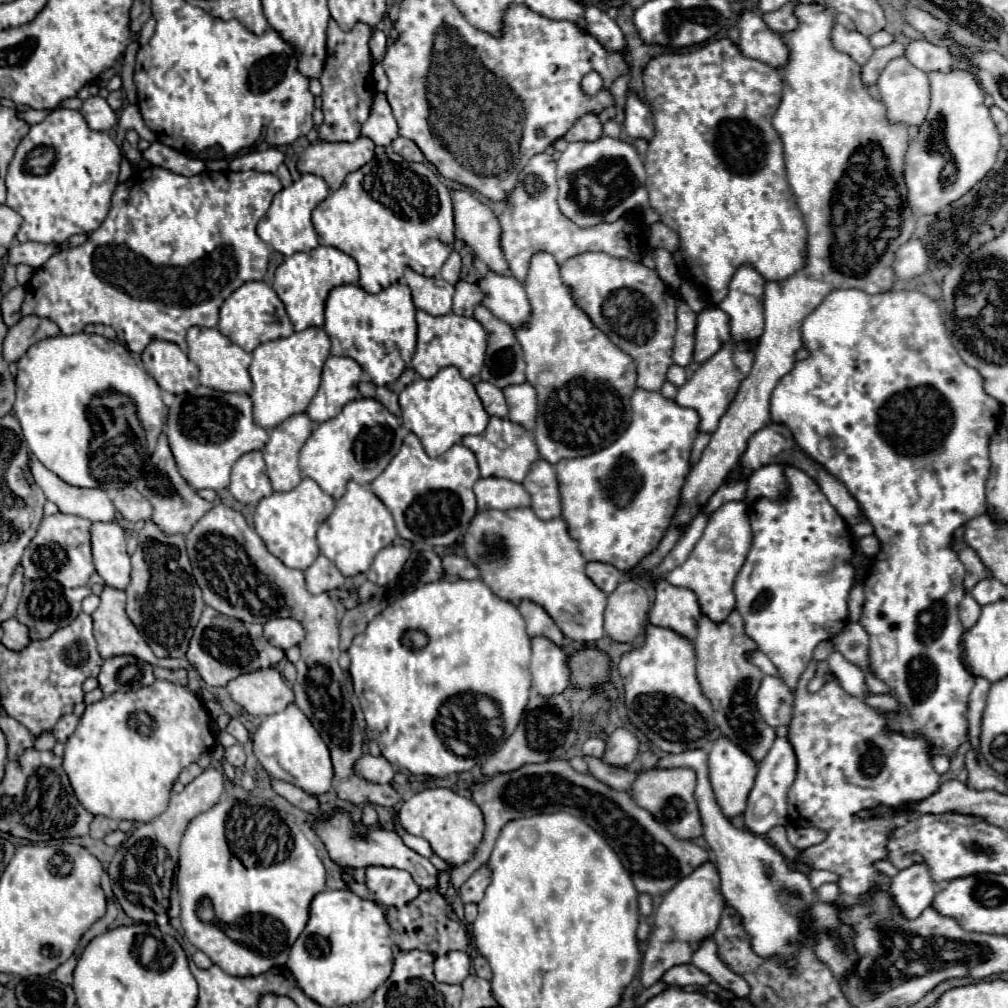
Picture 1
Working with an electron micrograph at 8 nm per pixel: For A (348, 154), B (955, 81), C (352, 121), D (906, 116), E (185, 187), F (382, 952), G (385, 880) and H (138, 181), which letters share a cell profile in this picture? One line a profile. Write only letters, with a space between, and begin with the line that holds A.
A
B
C
D
E H
F
G

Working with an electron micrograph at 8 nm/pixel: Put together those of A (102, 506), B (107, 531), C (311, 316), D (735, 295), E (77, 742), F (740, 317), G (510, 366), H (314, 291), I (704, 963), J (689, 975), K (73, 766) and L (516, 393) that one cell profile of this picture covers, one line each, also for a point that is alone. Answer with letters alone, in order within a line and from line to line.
A
B
C H
D F
E K
G
I
J
L

